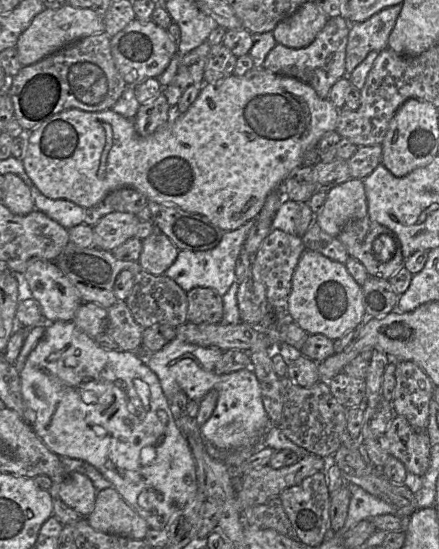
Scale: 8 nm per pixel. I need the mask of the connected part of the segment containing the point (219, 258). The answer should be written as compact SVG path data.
M254 218L233 231L226 231L220 242L212 249L205 251L179 250L174 263L164 275L175 281L185 292L195 287L207 287L217 291L222 296L223 317L220 323L237 324L240 320L236 293L240 283L236 282L236 260L243 248L243 243L254 224Z

